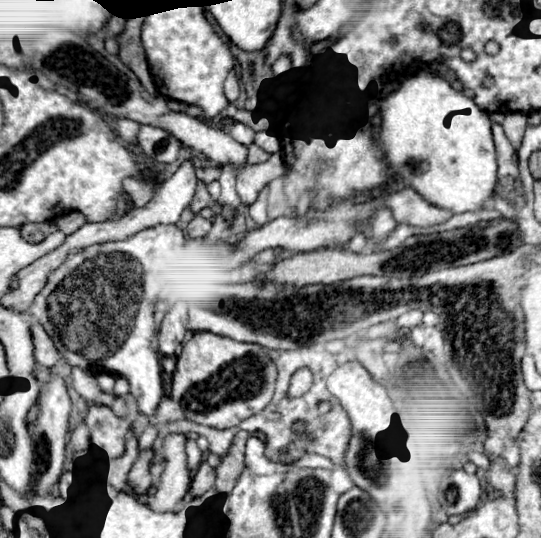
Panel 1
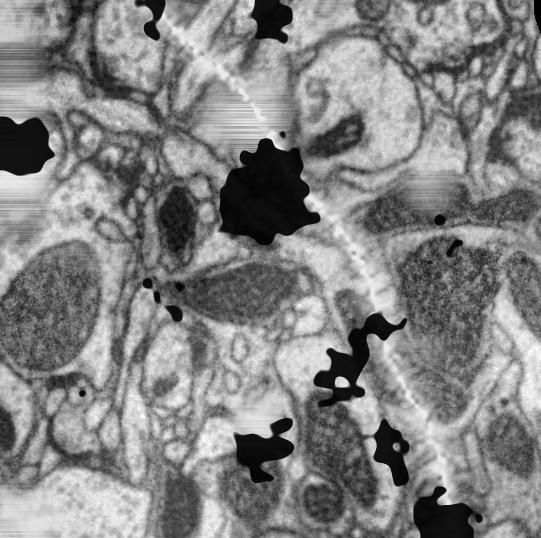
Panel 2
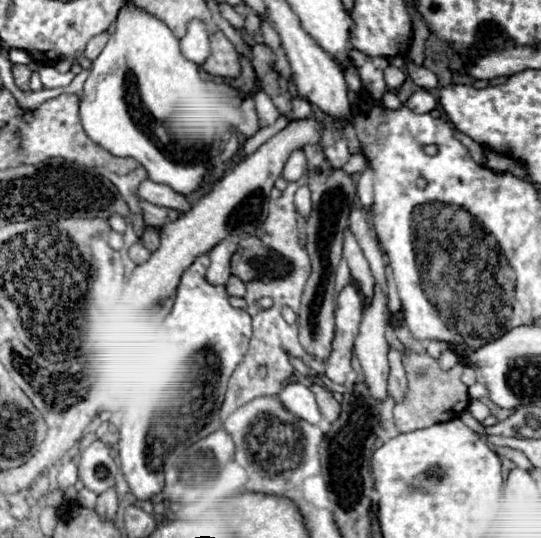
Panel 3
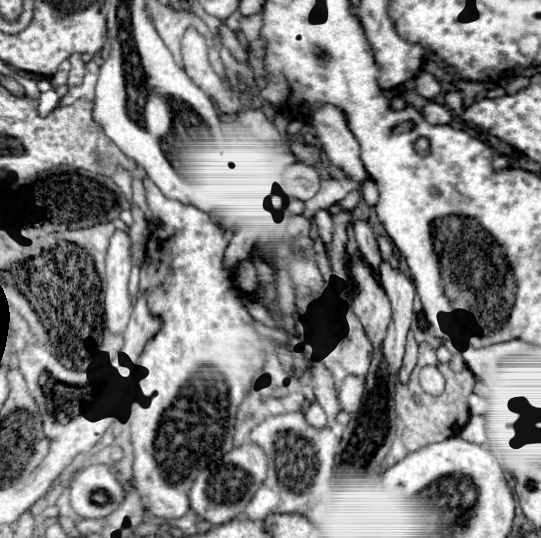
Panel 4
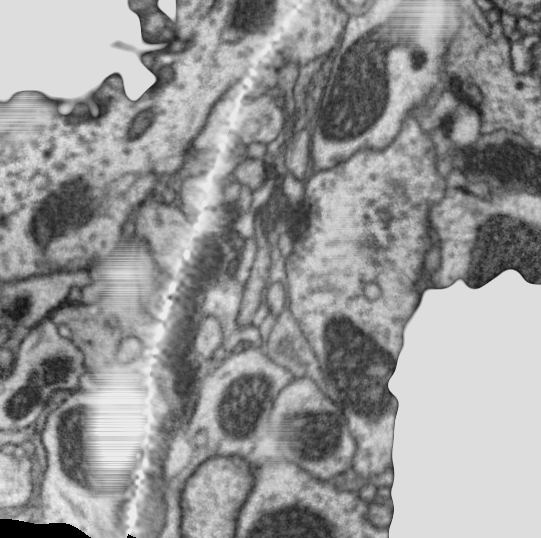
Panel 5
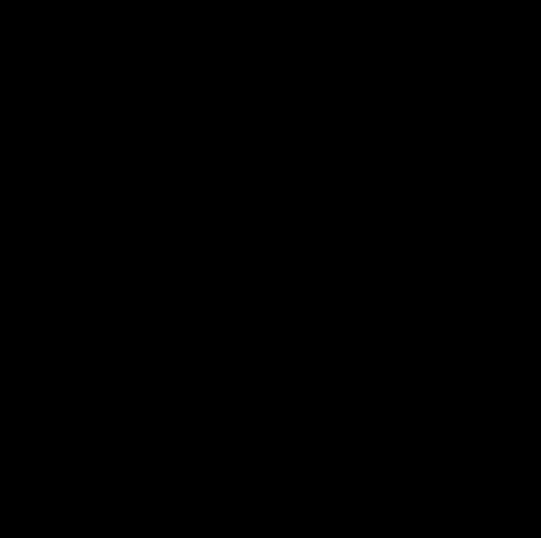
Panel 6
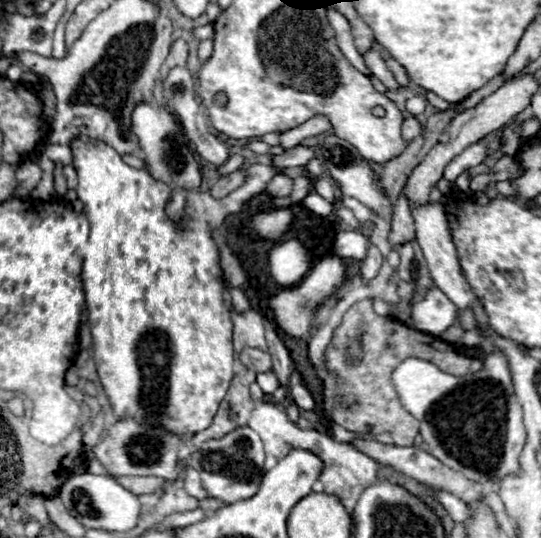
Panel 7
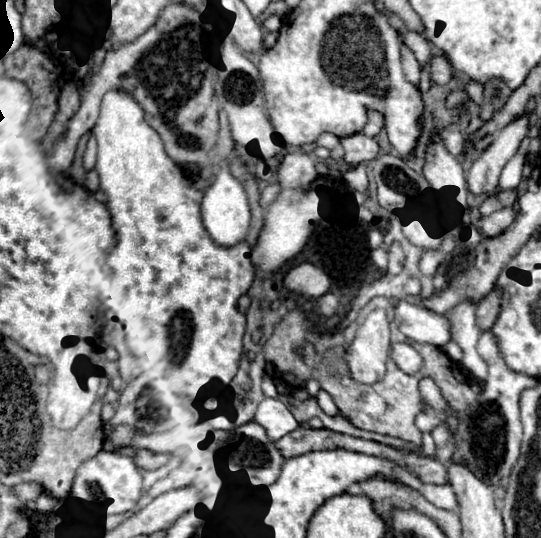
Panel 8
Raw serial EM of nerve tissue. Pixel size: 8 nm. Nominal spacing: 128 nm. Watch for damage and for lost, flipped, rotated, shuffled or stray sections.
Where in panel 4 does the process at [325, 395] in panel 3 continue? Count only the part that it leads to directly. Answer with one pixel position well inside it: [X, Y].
[323, 387]

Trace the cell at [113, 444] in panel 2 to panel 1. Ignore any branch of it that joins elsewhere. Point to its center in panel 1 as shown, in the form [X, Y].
[140, 479]

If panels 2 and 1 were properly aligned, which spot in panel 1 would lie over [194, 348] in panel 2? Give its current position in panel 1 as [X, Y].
[235, 366]

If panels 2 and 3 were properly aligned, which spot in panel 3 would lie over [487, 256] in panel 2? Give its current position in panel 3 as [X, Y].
[17, 250]

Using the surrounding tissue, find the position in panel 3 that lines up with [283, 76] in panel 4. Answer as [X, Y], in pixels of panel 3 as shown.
[285, 46]

